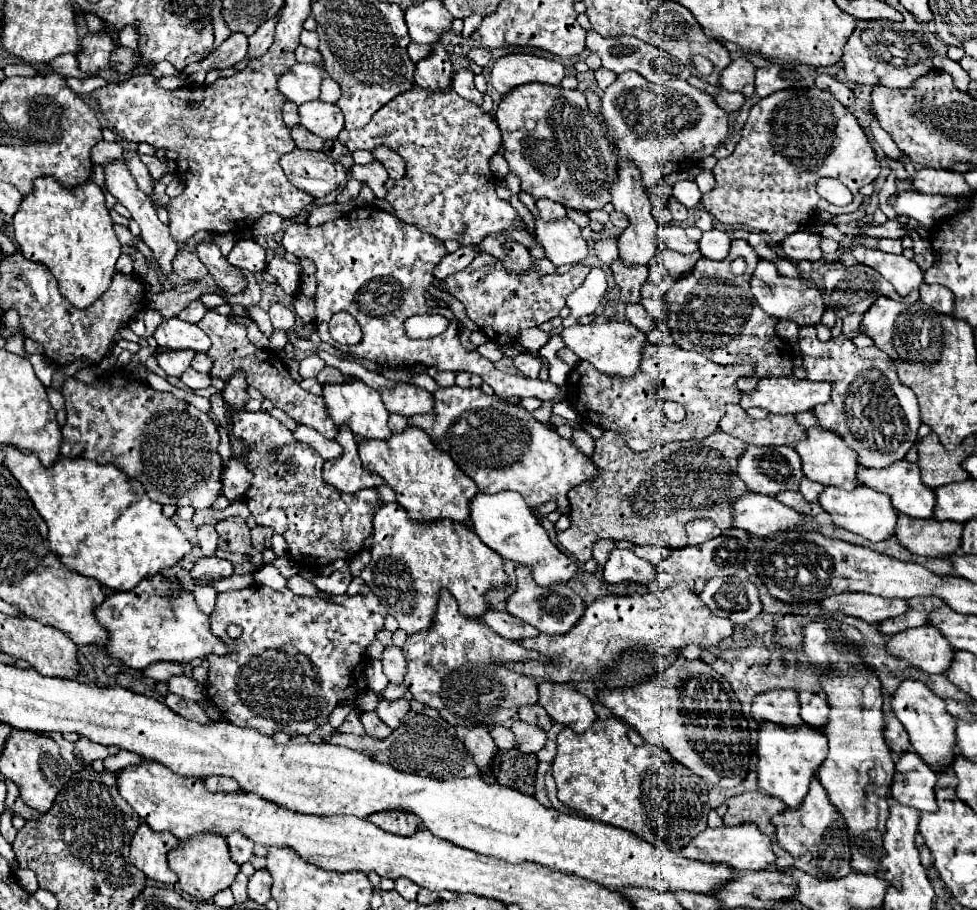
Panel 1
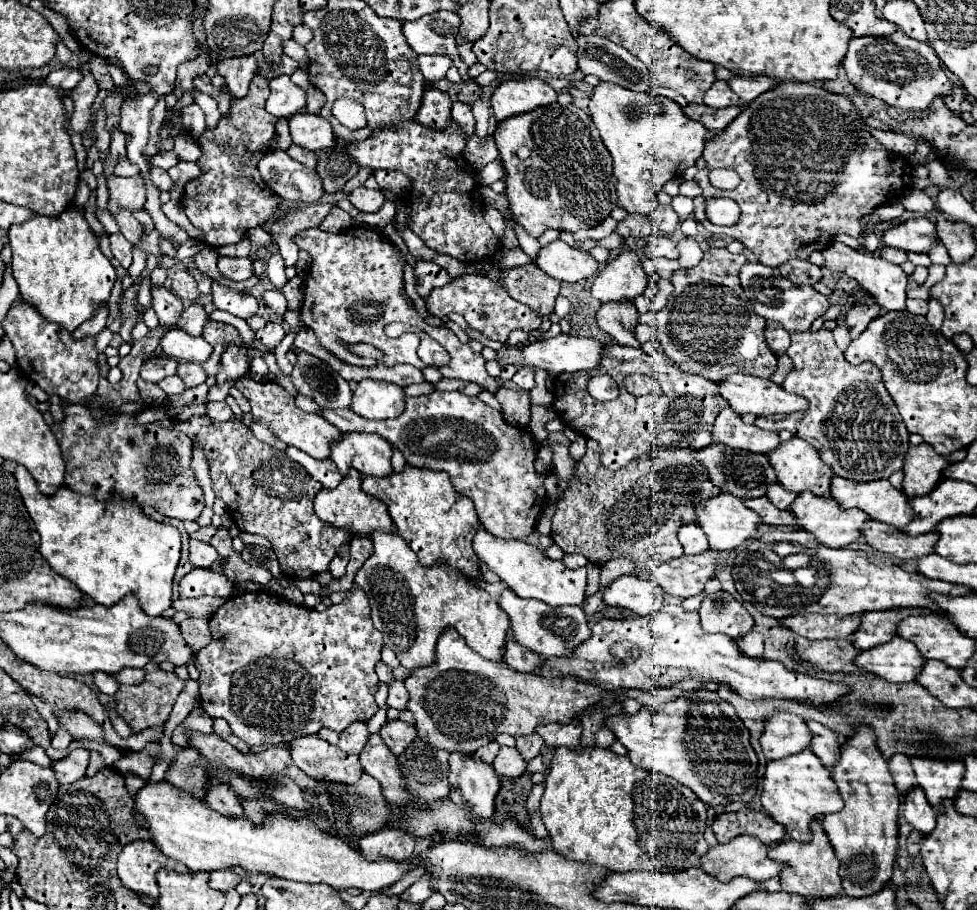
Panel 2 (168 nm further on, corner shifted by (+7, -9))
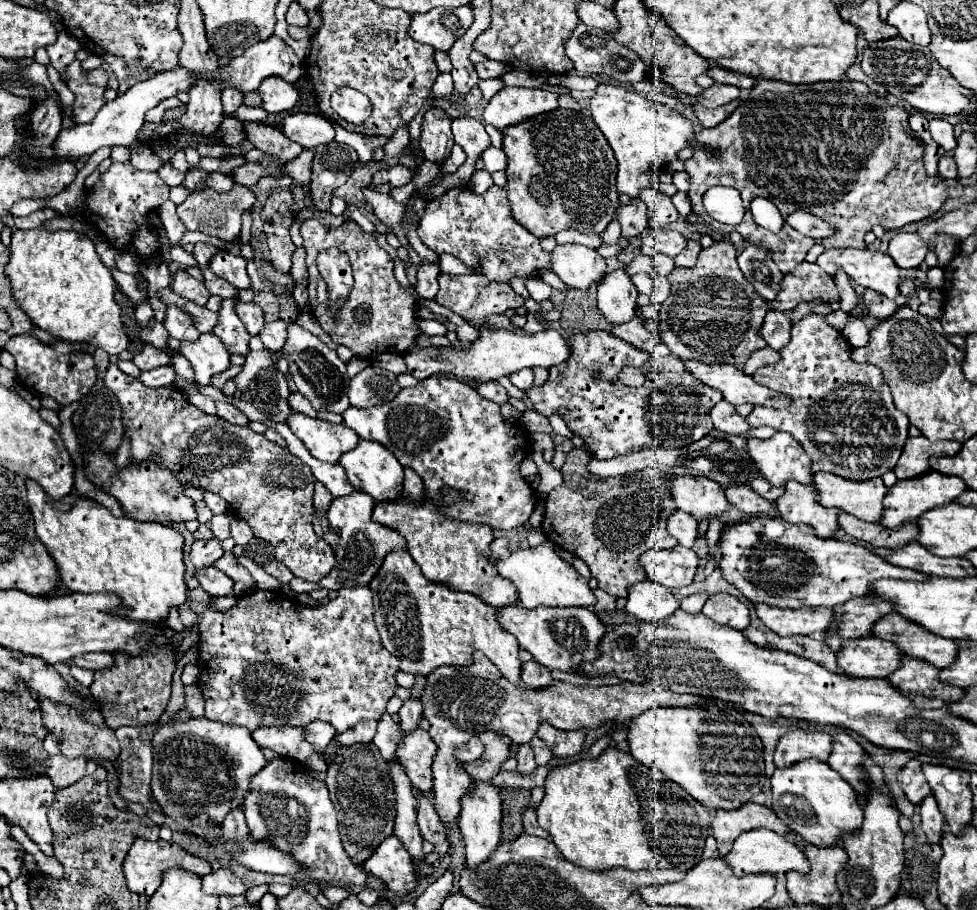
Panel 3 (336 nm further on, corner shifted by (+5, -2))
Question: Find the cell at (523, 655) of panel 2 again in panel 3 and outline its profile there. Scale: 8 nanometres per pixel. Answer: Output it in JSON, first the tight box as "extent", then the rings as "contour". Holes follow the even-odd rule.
{"extent":[522,655,554,689],"contour":[[[522,655],[522,683],[524,687],[530,689],[540,689],[540,687],[548,687],[554,683],[550,669],[534,663],[534,659],[530,659],[530,655]]]}

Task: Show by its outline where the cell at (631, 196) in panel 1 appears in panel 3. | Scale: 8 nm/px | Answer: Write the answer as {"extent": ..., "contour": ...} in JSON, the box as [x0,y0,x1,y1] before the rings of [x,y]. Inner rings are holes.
{"extent":[598,267,638,325],"contour":[[[624,267],[608,273],[598,283],[598,307],[612,325],[626,323],[634,317],[636,297],[638,291]]]}

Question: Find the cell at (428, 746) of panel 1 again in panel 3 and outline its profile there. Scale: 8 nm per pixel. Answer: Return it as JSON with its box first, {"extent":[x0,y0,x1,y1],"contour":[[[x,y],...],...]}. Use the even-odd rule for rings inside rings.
{"extent":[252,727,314,763],"contour":[[[262,727],[252,733],[252,739],[260,747],[268,747],[278,755],[296,759],[298,763],[308,761],[314,753],[314,745],[306,739],[306,729],[302,727]]]}

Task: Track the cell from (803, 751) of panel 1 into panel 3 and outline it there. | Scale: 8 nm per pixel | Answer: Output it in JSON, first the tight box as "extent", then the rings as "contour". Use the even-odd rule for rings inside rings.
{"extent":[772,759,862,847],"contour":[[[804,759],[796,767],[776,769],[772,775],[772,809],[798,835],[816,847],[838,843],[842,833],[856,831],[862,825],[862,809],[856,791],[828,763]]]}

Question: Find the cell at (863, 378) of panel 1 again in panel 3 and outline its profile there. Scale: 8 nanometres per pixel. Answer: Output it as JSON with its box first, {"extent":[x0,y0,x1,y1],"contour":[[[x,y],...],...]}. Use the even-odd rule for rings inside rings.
{"extent":[746,315,908,481],"contour":[[[806,315],[800,323],[792,325],[792,339],[790,343],[780,349],[782,361],[776,365],[762,367],[754,373],[758,383],[774,391],[784,391],[794,399],[794,405],[788,409],[768,409],[768,407],[754,407],[754,411],[746,417],[752,427],[768,425],[778,431],[792,433],[802,447],[812,457],[812,469],[828,471],[852,481],[866,481],[884,475],[896,467],[896,461],[902,453],[902,447],[908,439],[908,417],[898,411],[892,403],[892,395],[888,385],[884,383],[882,371],[872,363],[856,363],[850,359],[850,345],[846,339],[826,321],[824,315]]]}

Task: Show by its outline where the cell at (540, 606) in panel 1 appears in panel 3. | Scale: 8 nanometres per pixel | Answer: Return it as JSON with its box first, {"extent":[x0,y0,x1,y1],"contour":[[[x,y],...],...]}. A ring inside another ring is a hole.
{"extent":[498,603,606,671],"contour":[[[514,603],[498,611],[500,623],[510,631],[522,649],[532,653],[532,657],[548,669],[574,671],[582,661],[594,661],[598,657],[598,641],[606,633],[606,627],[600,623],[596,613],[586,607],[534,607],[528,611]]]}

